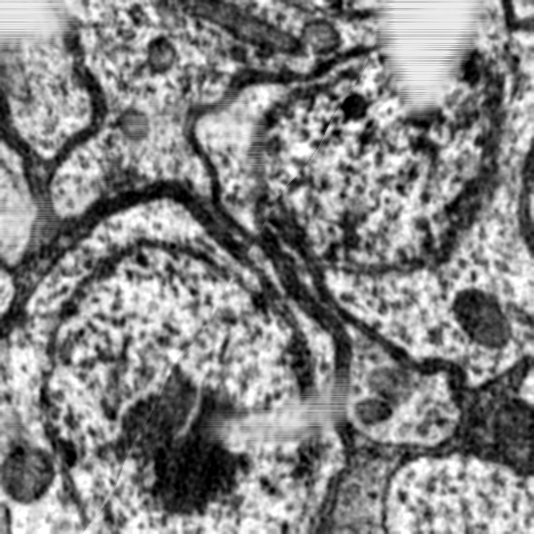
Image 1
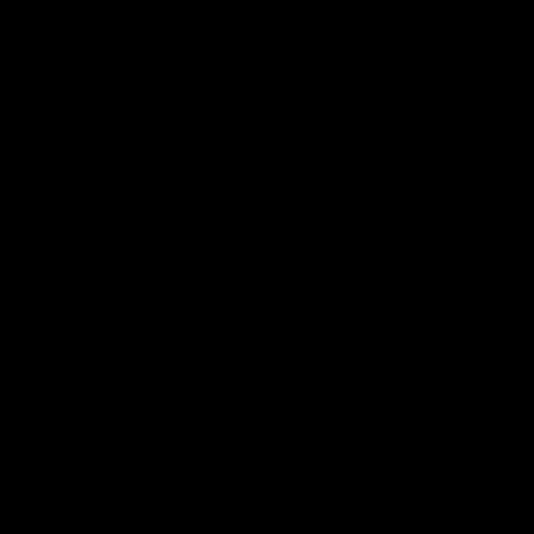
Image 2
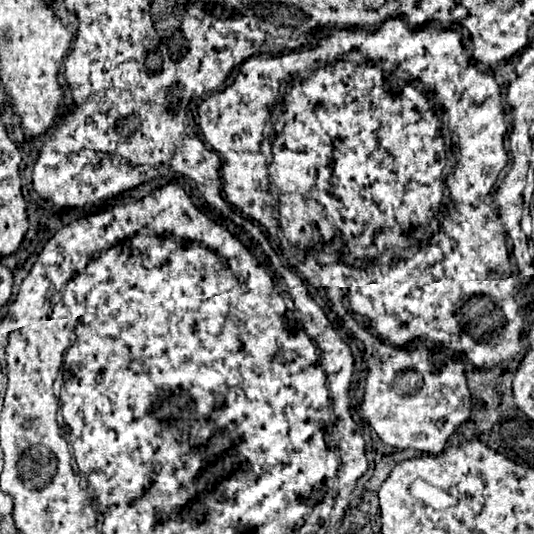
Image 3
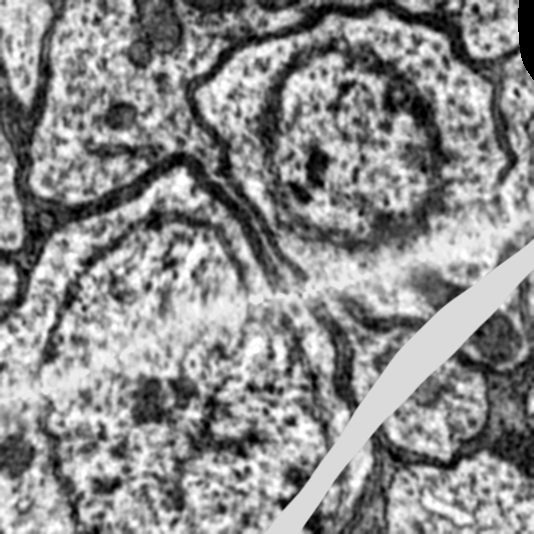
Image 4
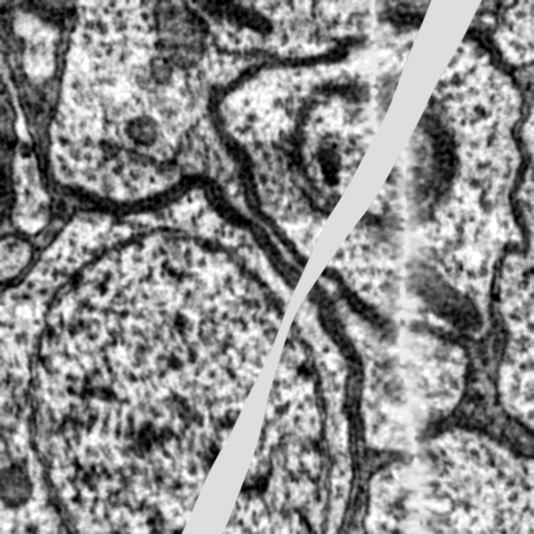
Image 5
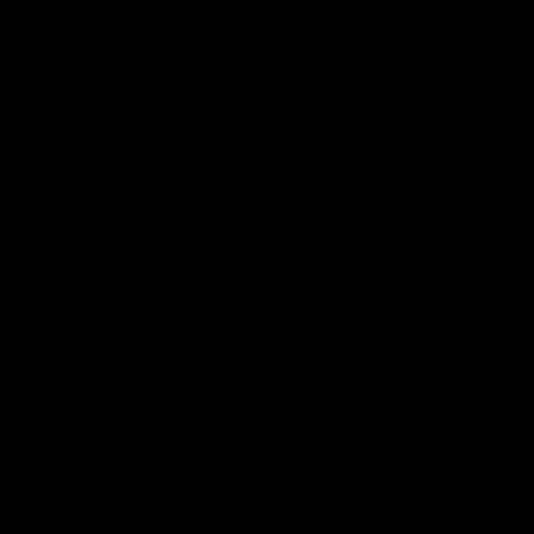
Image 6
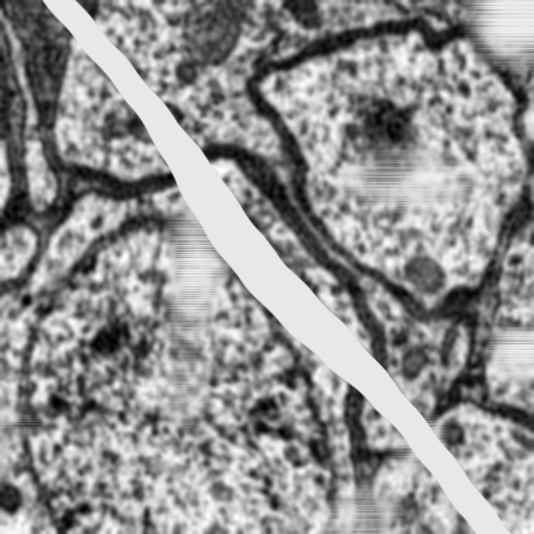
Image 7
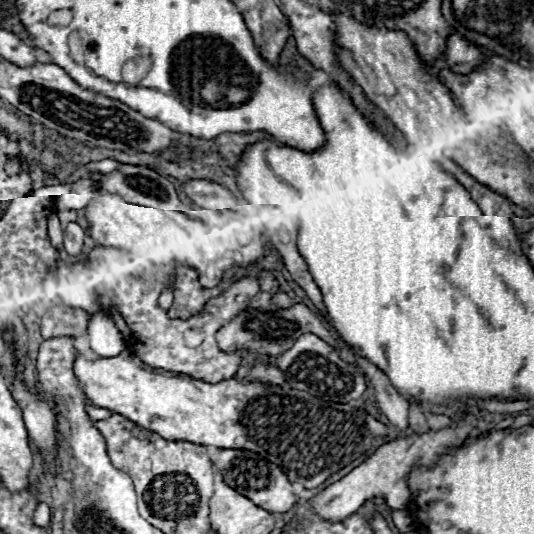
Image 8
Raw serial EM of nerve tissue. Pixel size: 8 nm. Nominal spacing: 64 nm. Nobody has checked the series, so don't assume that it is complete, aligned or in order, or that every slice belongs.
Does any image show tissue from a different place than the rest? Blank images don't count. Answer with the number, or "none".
8

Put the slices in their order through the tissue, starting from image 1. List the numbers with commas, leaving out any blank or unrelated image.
1, 3, 4, 5, 7

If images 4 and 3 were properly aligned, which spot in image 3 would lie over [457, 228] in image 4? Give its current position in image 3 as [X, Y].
[454, 225]

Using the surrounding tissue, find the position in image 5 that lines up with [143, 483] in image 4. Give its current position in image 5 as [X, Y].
[151, 518]

